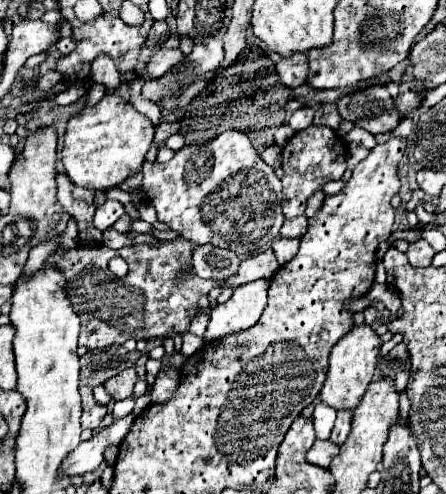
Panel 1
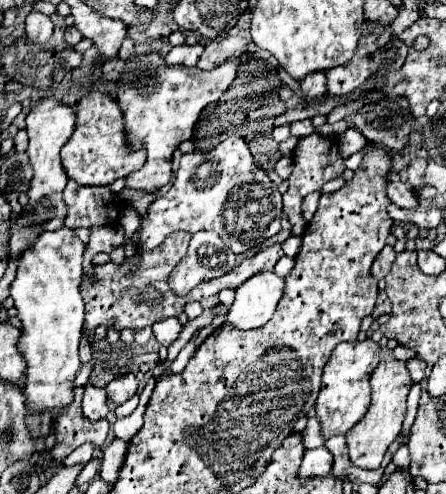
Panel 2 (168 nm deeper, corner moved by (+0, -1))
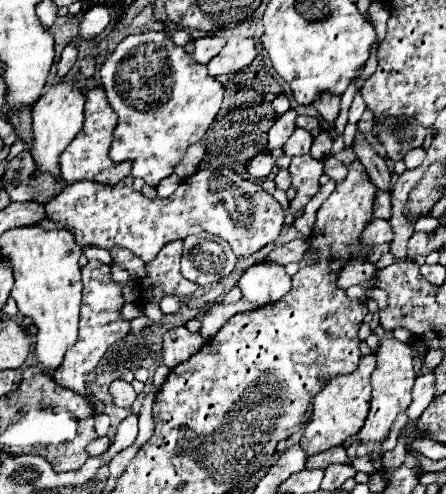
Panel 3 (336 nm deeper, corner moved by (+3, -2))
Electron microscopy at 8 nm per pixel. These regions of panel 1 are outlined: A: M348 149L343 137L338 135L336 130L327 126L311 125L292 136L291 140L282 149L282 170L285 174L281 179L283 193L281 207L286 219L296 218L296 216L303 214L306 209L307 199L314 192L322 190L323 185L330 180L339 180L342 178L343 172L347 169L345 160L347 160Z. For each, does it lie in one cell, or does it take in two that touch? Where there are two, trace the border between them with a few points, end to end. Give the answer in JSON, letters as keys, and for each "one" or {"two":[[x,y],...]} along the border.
{"A":"one"}

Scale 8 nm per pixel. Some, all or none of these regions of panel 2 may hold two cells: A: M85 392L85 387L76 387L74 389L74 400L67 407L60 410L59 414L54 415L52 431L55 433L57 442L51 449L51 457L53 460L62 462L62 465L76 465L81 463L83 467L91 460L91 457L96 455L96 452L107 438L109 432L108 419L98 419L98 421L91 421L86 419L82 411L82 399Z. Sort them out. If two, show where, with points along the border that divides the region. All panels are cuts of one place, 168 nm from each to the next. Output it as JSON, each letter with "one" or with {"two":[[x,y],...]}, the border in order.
{"A":{"two":[[97,449],[90,442],[84,442],[61,461]]}}

